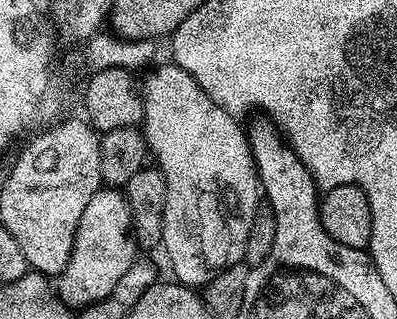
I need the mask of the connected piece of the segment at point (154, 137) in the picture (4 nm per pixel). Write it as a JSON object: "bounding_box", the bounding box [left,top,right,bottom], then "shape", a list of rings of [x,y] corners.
{"bounding_box":[142,62,262,286],"shape":[[[174,62],[167,63],[158,65],[144,84],[142,80],[142,131],[155,167],[166,178],[162,252],[168,255],[176,275],[173,277],[179,283],[203,286],[224,268],[244,260],[246,238],[250,238],[250,226],[262,204],[262,189],[248,137],[245,129],[240,129],[241,121],[215,104],[189,72]]]}

